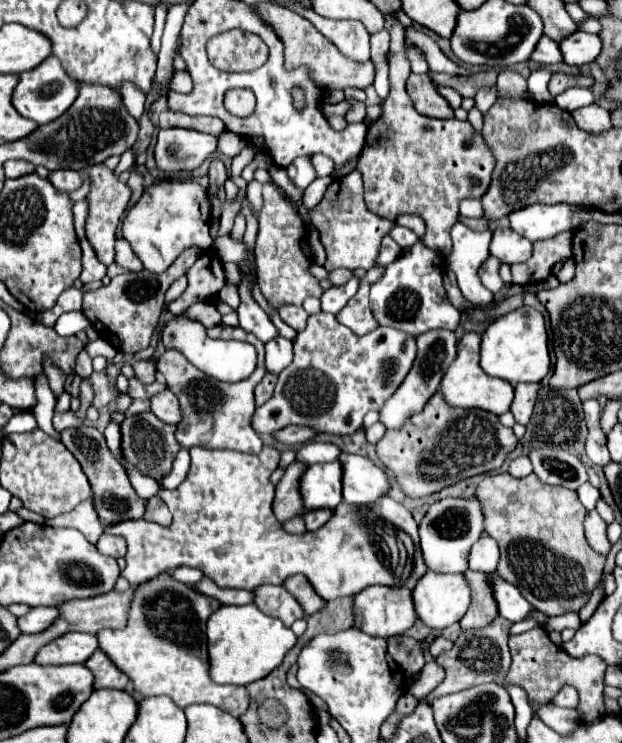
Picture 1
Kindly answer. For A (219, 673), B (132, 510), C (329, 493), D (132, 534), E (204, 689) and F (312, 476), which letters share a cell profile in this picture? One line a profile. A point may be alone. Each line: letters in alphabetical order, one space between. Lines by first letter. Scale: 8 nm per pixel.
A
B
C F
D
E

